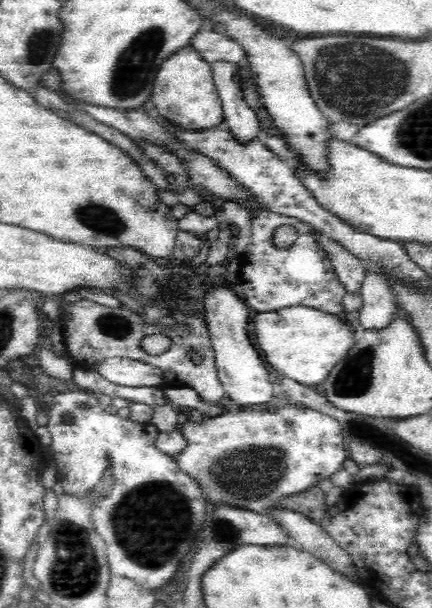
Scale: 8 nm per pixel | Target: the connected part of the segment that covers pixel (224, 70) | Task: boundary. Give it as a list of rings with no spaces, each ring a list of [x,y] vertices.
[[[216,61],[211,64],[214,86],[223,106],[224,126],[240,143],[245,143],[257,138],[261,122],[243,99],[238,70],[238,63]]]

